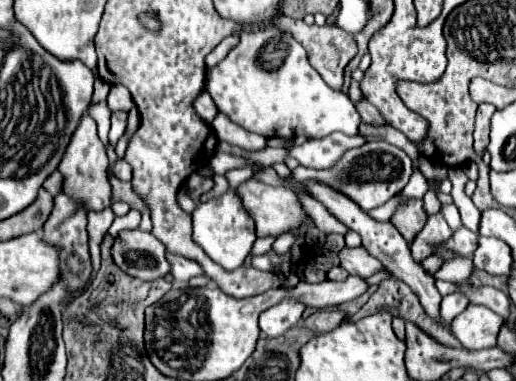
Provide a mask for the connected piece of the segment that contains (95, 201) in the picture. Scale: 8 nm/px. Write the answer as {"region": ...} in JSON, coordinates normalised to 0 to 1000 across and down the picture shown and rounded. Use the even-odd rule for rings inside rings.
{"region":[[[161,302],[149,344],[138,360],[138,375],[114,428],[114,449],[126,459],[126,501],[165,538],[169,554],[196,554],[215,538],[215,486],[211,486],[211,417],[203,402],[203,381],[188,354],[188,328],[172,302]]]}

